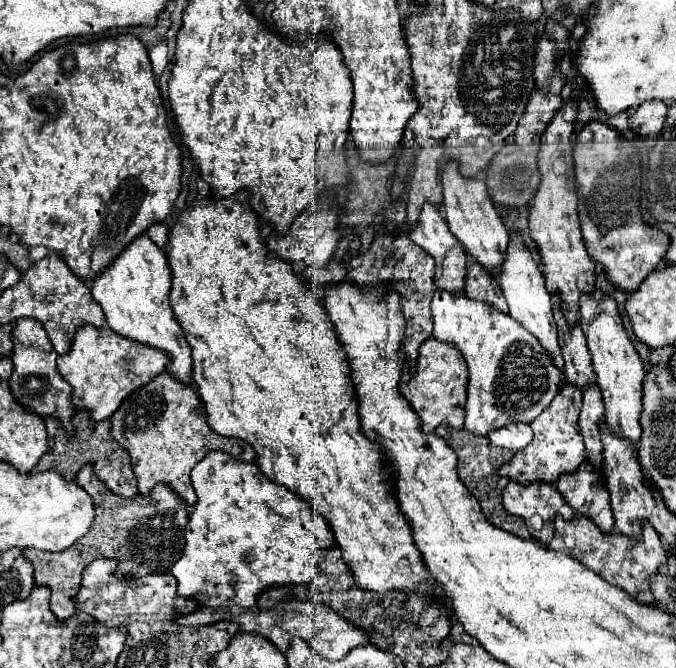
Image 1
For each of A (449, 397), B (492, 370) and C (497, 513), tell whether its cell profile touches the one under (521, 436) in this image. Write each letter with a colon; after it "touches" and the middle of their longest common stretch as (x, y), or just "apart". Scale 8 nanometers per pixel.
A: apart
B: touches (508, 424)
C: touches (499, 446)

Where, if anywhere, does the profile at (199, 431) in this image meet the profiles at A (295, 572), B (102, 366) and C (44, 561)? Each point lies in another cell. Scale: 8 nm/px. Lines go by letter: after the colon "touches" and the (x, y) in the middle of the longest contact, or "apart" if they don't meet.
A: touches (203, 458)
B: touches (133, 391)
C: touches (171, 488)

